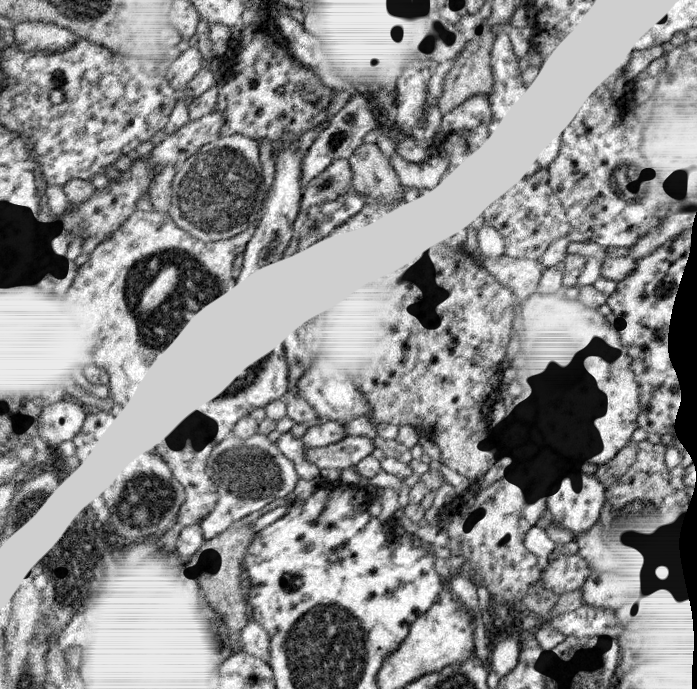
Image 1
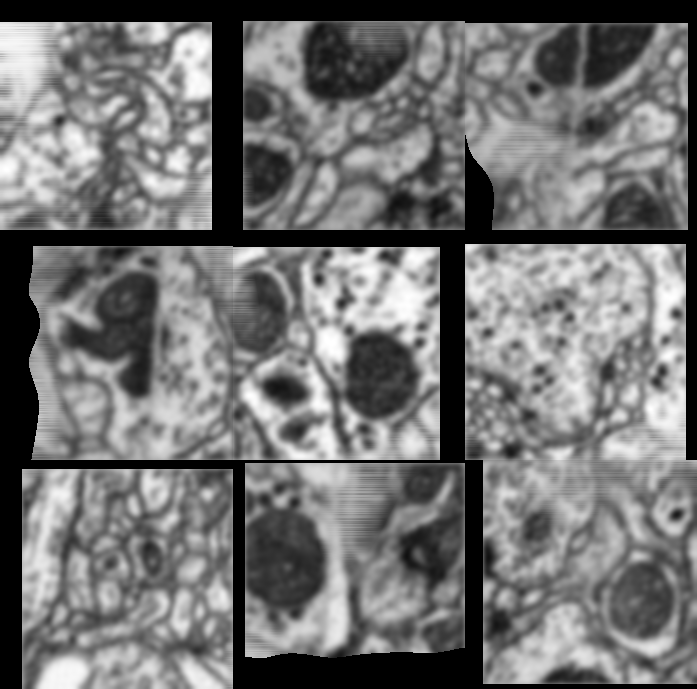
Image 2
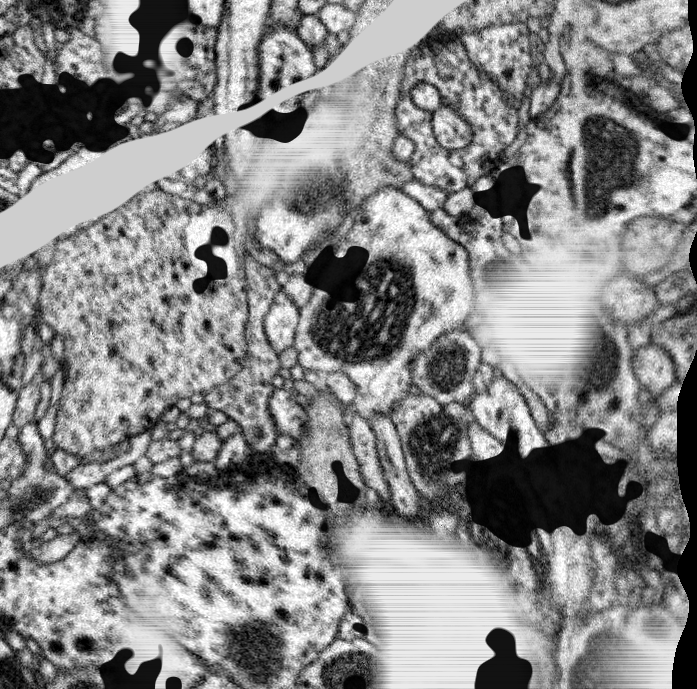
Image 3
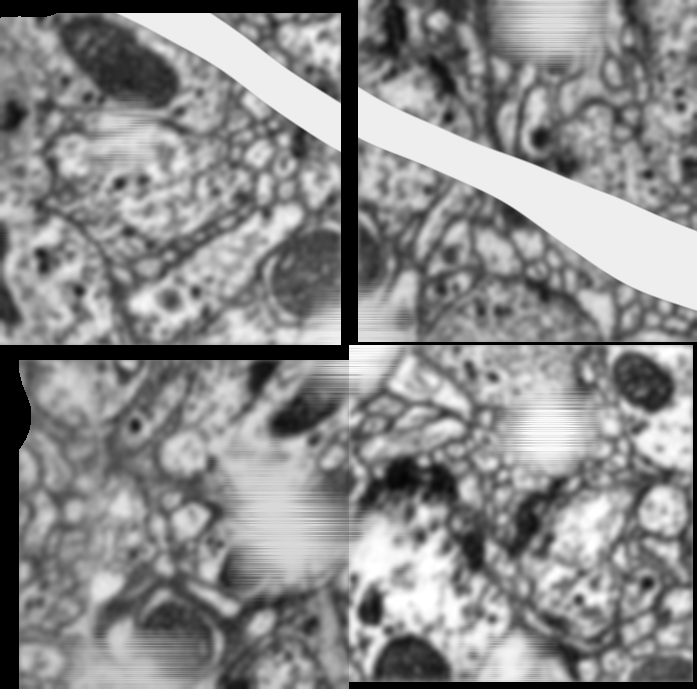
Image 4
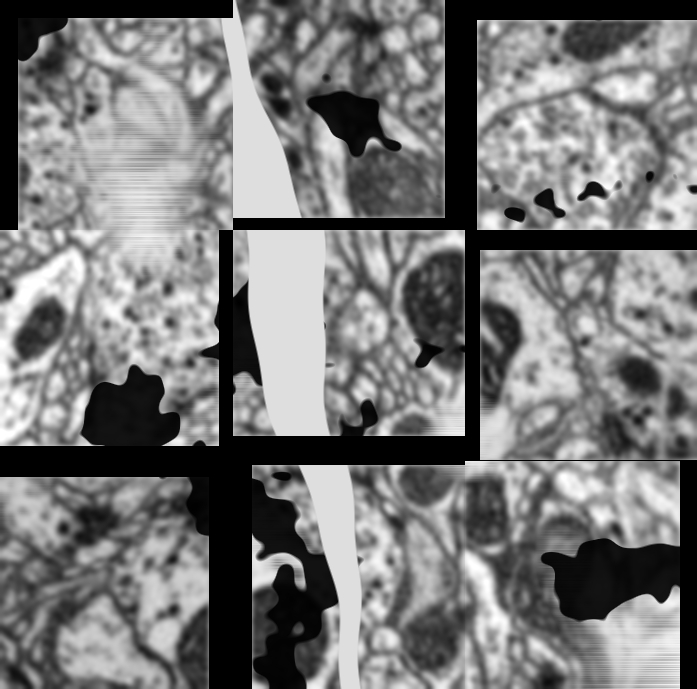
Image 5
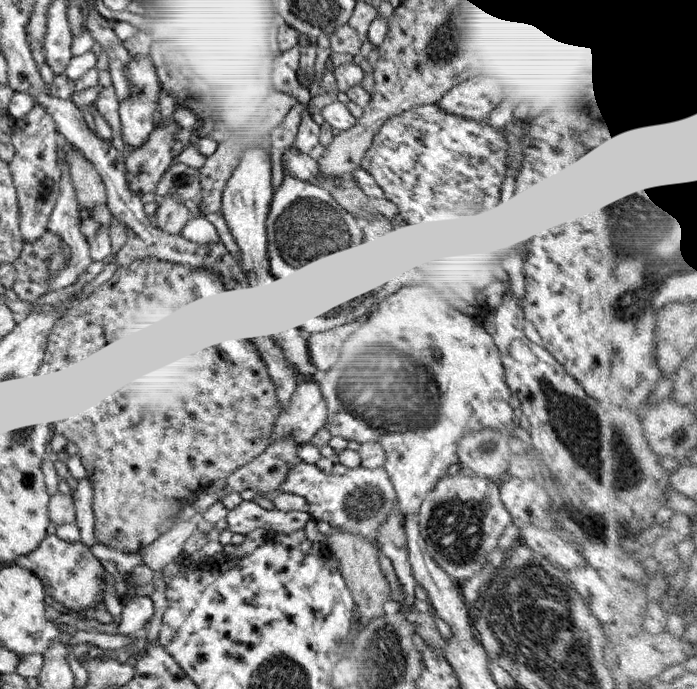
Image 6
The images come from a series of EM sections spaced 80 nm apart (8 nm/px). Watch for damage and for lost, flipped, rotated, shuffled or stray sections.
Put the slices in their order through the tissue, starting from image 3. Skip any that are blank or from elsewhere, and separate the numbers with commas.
3, 2, 6, 5, 1, 4

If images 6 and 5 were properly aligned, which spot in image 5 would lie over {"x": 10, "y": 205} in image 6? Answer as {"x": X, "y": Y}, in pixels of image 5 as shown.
{"x": 73, "y": 149}

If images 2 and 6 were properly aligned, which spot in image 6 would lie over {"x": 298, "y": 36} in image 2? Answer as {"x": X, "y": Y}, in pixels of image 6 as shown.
{"x": 454, "y": 368}

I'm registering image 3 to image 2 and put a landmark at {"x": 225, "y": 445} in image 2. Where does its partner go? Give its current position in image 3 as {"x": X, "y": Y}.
{"x": 499, "y": 257}

